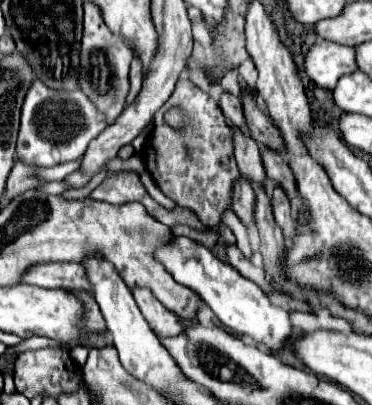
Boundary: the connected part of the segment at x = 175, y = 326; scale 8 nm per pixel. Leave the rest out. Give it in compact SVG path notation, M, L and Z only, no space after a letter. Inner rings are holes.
M135 286L133 290L133 298L141 310L141 314L145 316L145 320L149 322L149 326L153 328L153 332L161 334L161 336L177 336L177 332L181 332L181 322L179 318L169 312L155 296L149 288L139 288Z

